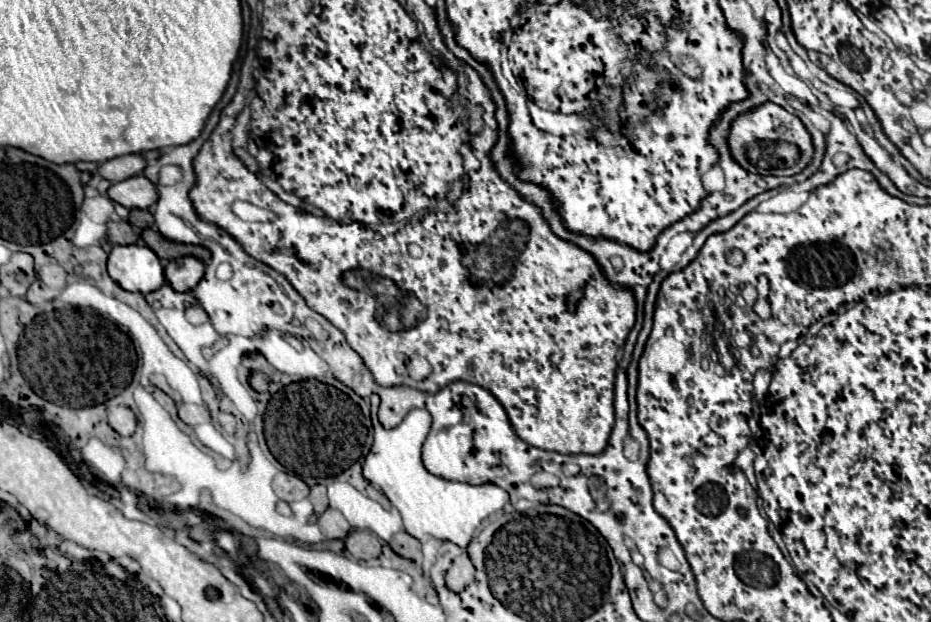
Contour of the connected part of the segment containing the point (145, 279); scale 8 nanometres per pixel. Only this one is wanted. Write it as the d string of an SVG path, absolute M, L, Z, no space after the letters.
M143 243L113 245L107 257L109 277L125 291L147 295L165 283L159 257Z

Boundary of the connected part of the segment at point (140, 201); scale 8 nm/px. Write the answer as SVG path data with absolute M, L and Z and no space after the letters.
M135 175L113 183L107 189L111 201L127 207L127 209L151 209L157 203L157 189L145 175Z

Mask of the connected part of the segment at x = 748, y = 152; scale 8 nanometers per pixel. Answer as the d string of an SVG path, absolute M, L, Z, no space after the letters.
M771 101L737 115L731 123L727 143L729 143L731 157L745 171L757 173L763 177L765 175L795 175L809 163L813 155L811 135L807 133L801 119Z

